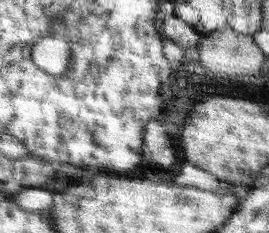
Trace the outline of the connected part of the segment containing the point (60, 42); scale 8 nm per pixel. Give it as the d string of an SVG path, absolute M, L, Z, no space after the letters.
M59 21L59 31L55 35L49 35L35 47L35 63L43 67L43 71L51 71L51 75L63 75L65 65L69 65L69 39L67 39L67 27Z

